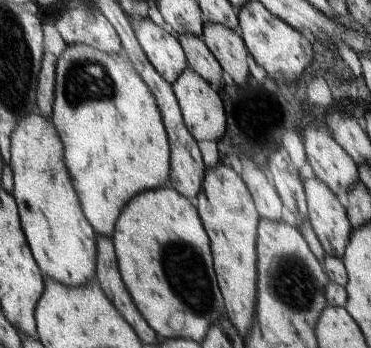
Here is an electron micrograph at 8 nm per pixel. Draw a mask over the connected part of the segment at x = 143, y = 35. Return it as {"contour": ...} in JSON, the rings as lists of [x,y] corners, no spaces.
{"contour":[[[146,17],[133,25],[139,45],[148,61],[164,81],[173,84],[175,79],[189,67],[185,53],[177,41],[177,35]]]}

